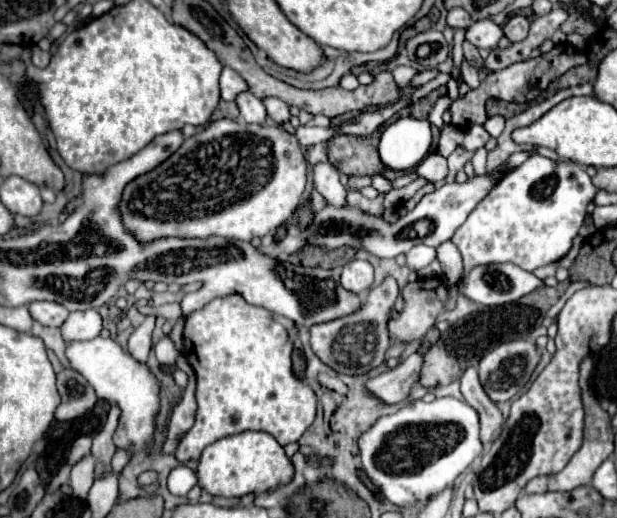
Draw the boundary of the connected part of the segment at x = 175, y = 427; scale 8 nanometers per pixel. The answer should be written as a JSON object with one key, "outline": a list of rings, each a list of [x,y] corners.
{"outline":[[[180,357],[176,365],[182,371],[188,373],[188,387],[184,389],[182,399],[180,399],[180,403],[176,405],[176,409],[172,413],[167,440],[164,443],[164,447],[162,447],[164,454],[174,453],[180,437],[192,427],[194,411],[196,411],[196,401],[194,401],[194,371],[190,369],[190,365],[186,365],[186,359],[184,357]]]}

